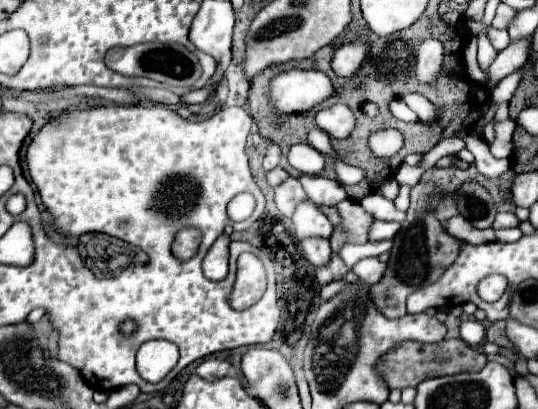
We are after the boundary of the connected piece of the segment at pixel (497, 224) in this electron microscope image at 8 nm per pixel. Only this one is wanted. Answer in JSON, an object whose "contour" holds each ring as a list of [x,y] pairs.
{"contour":[[[501,212],[495,216],[495,222],[493,222],[493,228],[511,228],[511,226],[519,226],[519,220],[515,214],[511,212]]]}

